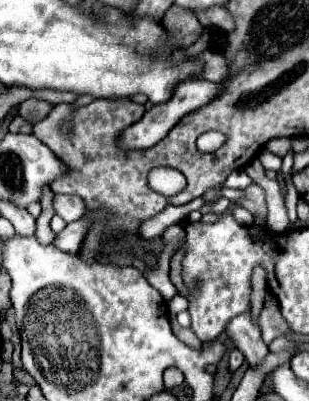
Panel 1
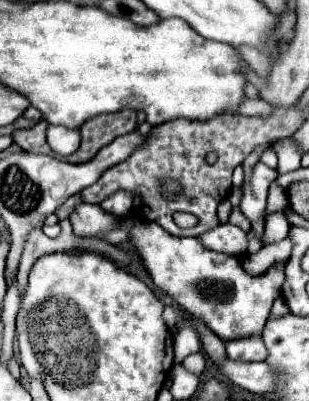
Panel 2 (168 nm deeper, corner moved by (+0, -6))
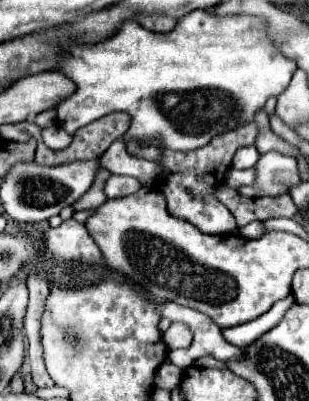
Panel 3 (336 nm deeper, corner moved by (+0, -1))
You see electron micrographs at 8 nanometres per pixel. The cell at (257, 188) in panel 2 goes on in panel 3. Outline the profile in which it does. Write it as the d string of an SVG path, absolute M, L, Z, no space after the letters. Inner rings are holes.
M231 168L225 176L225 182L231 186L231 188L239 188L243 184L253 184L255 182L255 170L253 168L247 168L247 170L235 170Z

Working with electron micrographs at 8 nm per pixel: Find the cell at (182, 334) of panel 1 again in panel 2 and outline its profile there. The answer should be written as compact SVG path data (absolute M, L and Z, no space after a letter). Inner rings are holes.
M201 353L187 355L187 357L183 359L183 365L185 365L189 371L193 371L193 373L201 375L201 373L203 373L203 369L205 369L205 357L203 357Z

